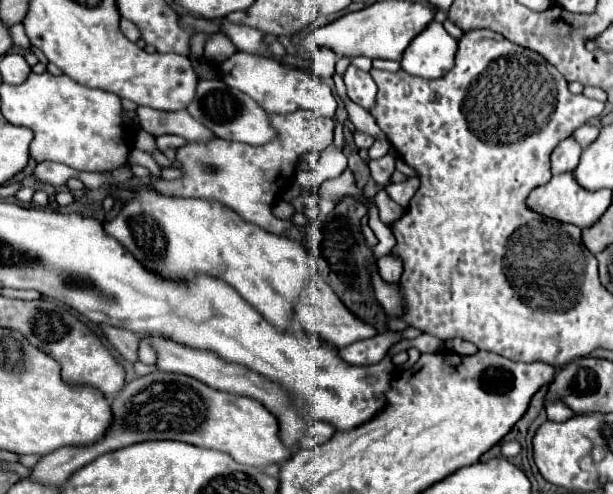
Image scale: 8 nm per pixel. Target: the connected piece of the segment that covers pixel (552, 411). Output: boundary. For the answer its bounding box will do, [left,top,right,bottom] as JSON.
[545,403,573,421]

